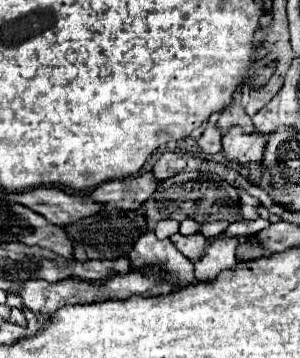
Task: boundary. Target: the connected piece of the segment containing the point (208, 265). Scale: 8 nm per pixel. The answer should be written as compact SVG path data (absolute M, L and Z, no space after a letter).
M216 236L216 246L210 246L204 254L202 260L198 260L194 266L196 266L196 278L202 282L212 282L214 278L218 278L218 274L222 270L228 270L228 268L234 268L236 266L236 256L234 256L234 250L236 250L236 244L238 244L238 238L230 238L230 240L222 240L220 236Z

